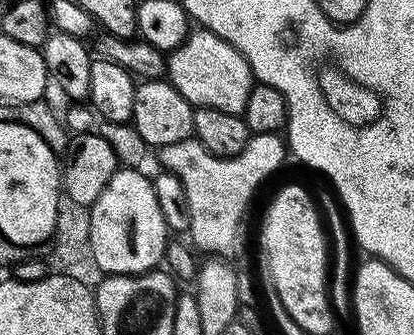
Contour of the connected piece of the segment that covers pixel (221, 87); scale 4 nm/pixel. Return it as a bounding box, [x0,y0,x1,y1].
[165,26,253,116]

